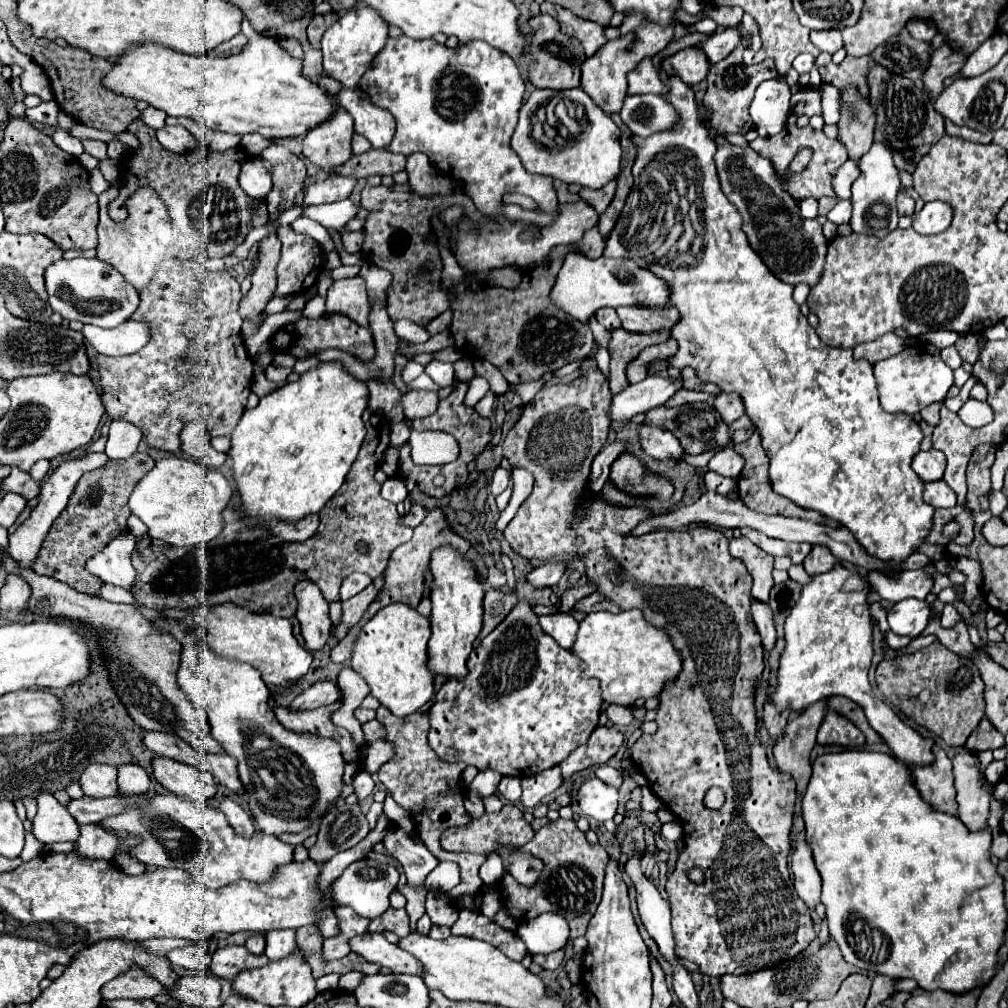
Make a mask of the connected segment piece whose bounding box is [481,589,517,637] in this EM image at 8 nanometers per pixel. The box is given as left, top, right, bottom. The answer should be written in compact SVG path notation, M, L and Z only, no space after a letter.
M487 589L483 599L485 617L483 617L481 637L487 637L487 633L491 633L495 625L501 623L515 605L517 605L517 595L507 595L503 589Z

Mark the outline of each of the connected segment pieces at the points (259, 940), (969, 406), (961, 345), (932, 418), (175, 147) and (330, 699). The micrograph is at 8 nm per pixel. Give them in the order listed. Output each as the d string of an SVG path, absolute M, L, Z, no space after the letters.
M257 935L257 937L249 937L247 943L245 943L247 951L251 951L253 955L263 955L265 951L265 937L263 935Z
M969 397L963 407L957 411L957 415L961 417L961 421L969 427L982 427L989 424L993 420L993 411L987 402L977 401L973 397Z
M959 335L957 343L955 343L955 349L963 357L963 361L967 361L971 365L979 357L979 345L975 343L975 335Z
M939 401L939 403L931 403L925 411L921 411L919 415L921 415L921 419L923 421L927 421L929 425L937 425L937 421L939 421L939 409L943 407L943 401Z
M179 125L161 127L157 131L157 139L167 151L173 151L173 153L185 153L197 147L197 139L185 127L179 127Z
M317 681L307 687L291 705L289 709L317 709L323 705L331 705L341 701L341 691L333 681Z

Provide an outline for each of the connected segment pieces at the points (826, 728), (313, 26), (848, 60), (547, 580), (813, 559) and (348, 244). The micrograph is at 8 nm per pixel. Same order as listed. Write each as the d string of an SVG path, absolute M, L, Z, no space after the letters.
M827 711L819 733L817 733L817 743L821 745L845 745L845 747L855 747L863 745L865 739L861 731L843 715L835 711Z
M315 15L307 27L307 35L309 35L309 43L313 49L319 49L319 43L321 43L321 37L323 33L327 31L329 23L335 21L335 15Z
M845 57L839 65L837 63L829 63L819 67L821 79L825 83L831 83L839 89L843 89L845 85L855 85L861 93L861 97L869 97L867 91L867 67L869 67L871 57Z
M559 561L557 563L545 563L545 565L529 571L525 575L525 579L533 587L553 587L563 577L563 571L565 571L565 565Z
M815 545L811 549L811 553L805 557L803 561L803 567L805 571L813 577L813 575L819 575L819 573L825 573L825 571L831 571L835 567L837 559L831 555L831 551L827 551L827 547L823 545Z
M341 229L341 231L343 231L343 233L341 233L341 239L343 239L345 251L349 251L349 253L359 253L359 251L361 251L361 243L363 243L363 233L361 233L361 231L353 233L353 231L345 231L345 229Z

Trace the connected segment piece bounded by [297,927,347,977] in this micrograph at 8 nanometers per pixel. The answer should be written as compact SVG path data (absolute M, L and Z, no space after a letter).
M299 927L297 929L297 947L303 951L305 961L311 965L313 977L321 977L321 975L325 975L329 971L347 973L347 965L341 963L341 961L323 963L323 959L319 955L319 951L323 947L323 939L317 935L315 927Z

